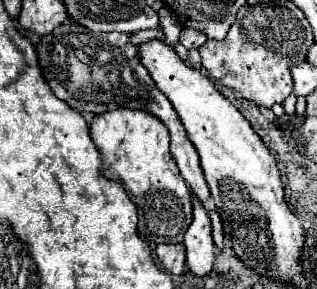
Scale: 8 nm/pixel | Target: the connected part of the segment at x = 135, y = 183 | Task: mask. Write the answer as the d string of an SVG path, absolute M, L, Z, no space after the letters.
M116 109L96 115L90 137L104 157L102 173L118 179L138 207L138 233L154 243L182 243L192 221L190 185L182 181L176 161L170 155L170 133L152 113L136 109Z

